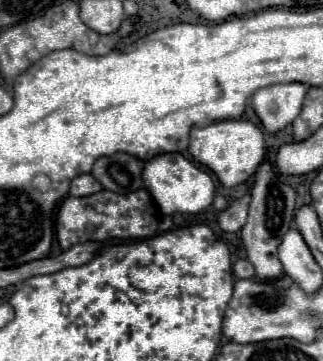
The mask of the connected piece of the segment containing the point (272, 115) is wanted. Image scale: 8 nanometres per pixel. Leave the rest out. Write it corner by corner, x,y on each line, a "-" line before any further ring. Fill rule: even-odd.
301,82
273,84
253,94
253,110
267,132
279,132
289,126
301,112
307,86

